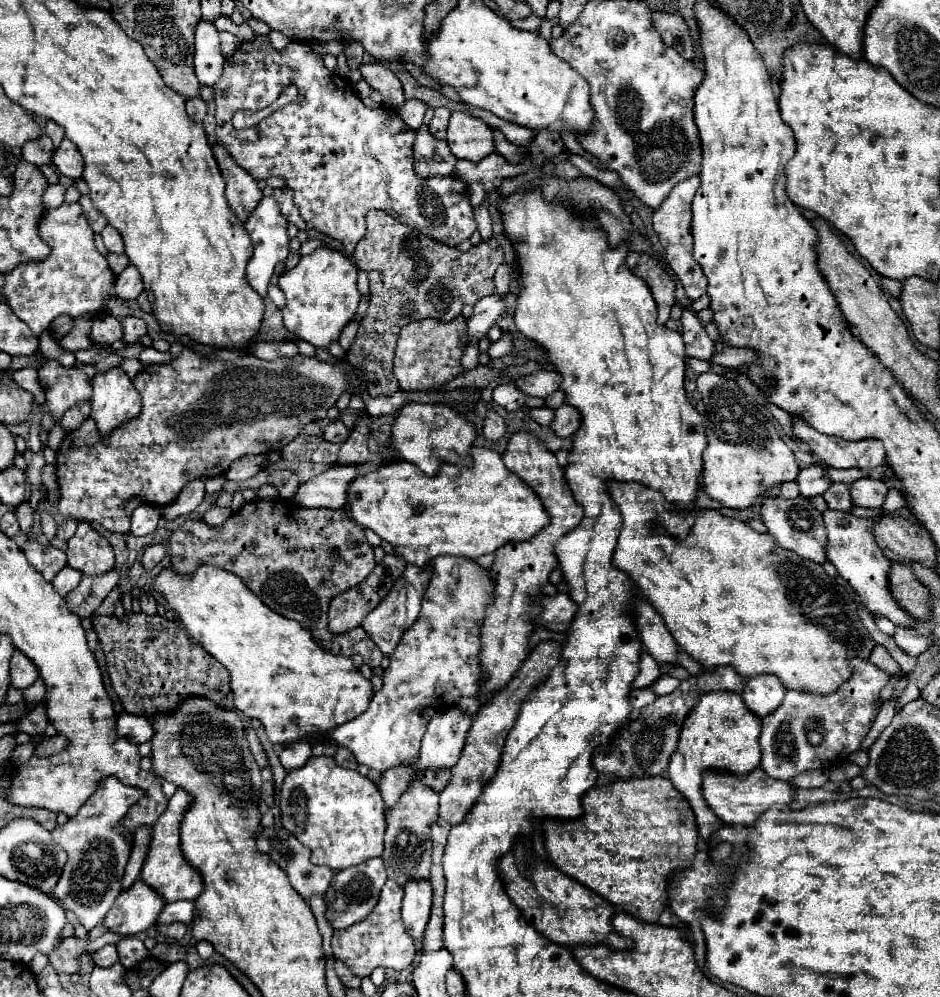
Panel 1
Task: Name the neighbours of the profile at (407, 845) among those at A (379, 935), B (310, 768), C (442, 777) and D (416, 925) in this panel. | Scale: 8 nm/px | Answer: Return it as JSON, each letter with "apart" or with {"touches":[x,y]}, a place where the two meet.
{"A":{"touches":[396,882]},"B":{"touches":[384,831]},"C":{"touches":[428,786]},"D":{"touches":[415,880]}}

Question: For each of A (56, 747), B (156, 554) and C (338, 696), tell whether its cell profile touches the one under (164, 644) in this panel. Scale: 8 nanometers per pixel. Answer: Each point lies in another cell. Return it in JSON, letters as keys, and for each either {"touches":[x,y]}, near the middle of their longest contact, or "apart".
{"A":"apart","B":"apart","C":{"touches":[207,652]}}

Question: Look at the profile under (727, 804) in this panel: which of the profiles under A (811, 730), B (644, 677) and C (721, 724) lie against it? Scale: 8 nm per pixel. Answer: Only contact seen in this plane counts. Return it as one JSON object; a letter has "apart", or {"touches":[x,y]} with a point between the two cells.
{"A":{"touches":[773,777]},"B":"apart","C":{"touches":[722,770]}}

